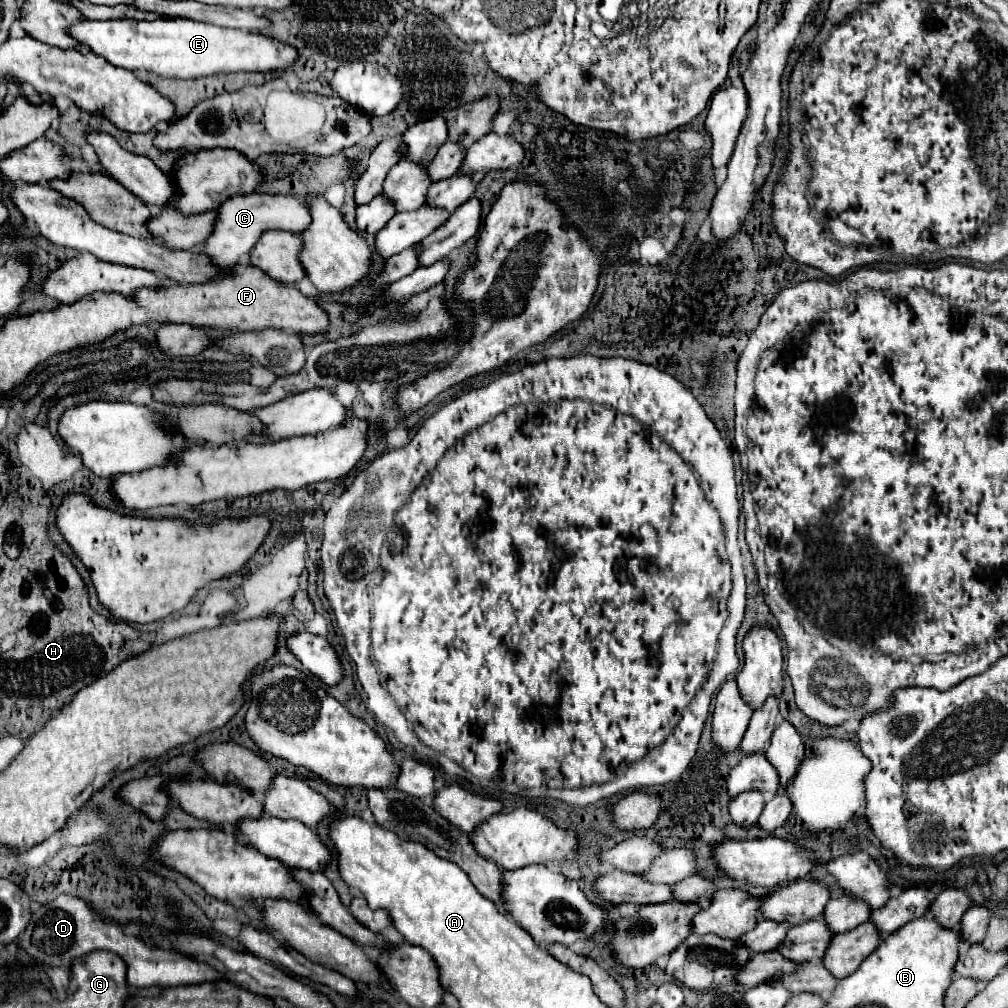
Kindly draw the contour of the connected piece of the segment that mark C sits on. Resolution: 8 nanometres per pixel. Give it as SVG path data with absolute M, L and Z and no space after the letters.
M246 194L232 196L224 200L216 208L216 224L210 236L204 242L204 254L210 258L214 266L232 266L232 264L248 264L248 254L258 242L258 236L264 230L286 230L286 232L302 232L310 224L310 210L306 208L304 198L298 196L282 196L282 194Z

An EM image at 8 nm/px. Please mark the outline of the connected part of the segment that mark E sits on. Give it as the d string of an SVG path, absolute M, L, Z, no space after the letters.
M80 16L76 24L72 24L66 34L78 44L84 46L86 50L94 52L96 56L102 56L106 62L138 72L154 72L162 78L200 78L200 76L210 76L210 74L228 74L228 72L270 72L270 70L284 70L294 64L296 60L296 50L278 42L264 38L260 34L244 32L244 30L230 30L230 28L220 28L212 24L202 24L202 22L192 22L192 20L90 20L86 16Z

